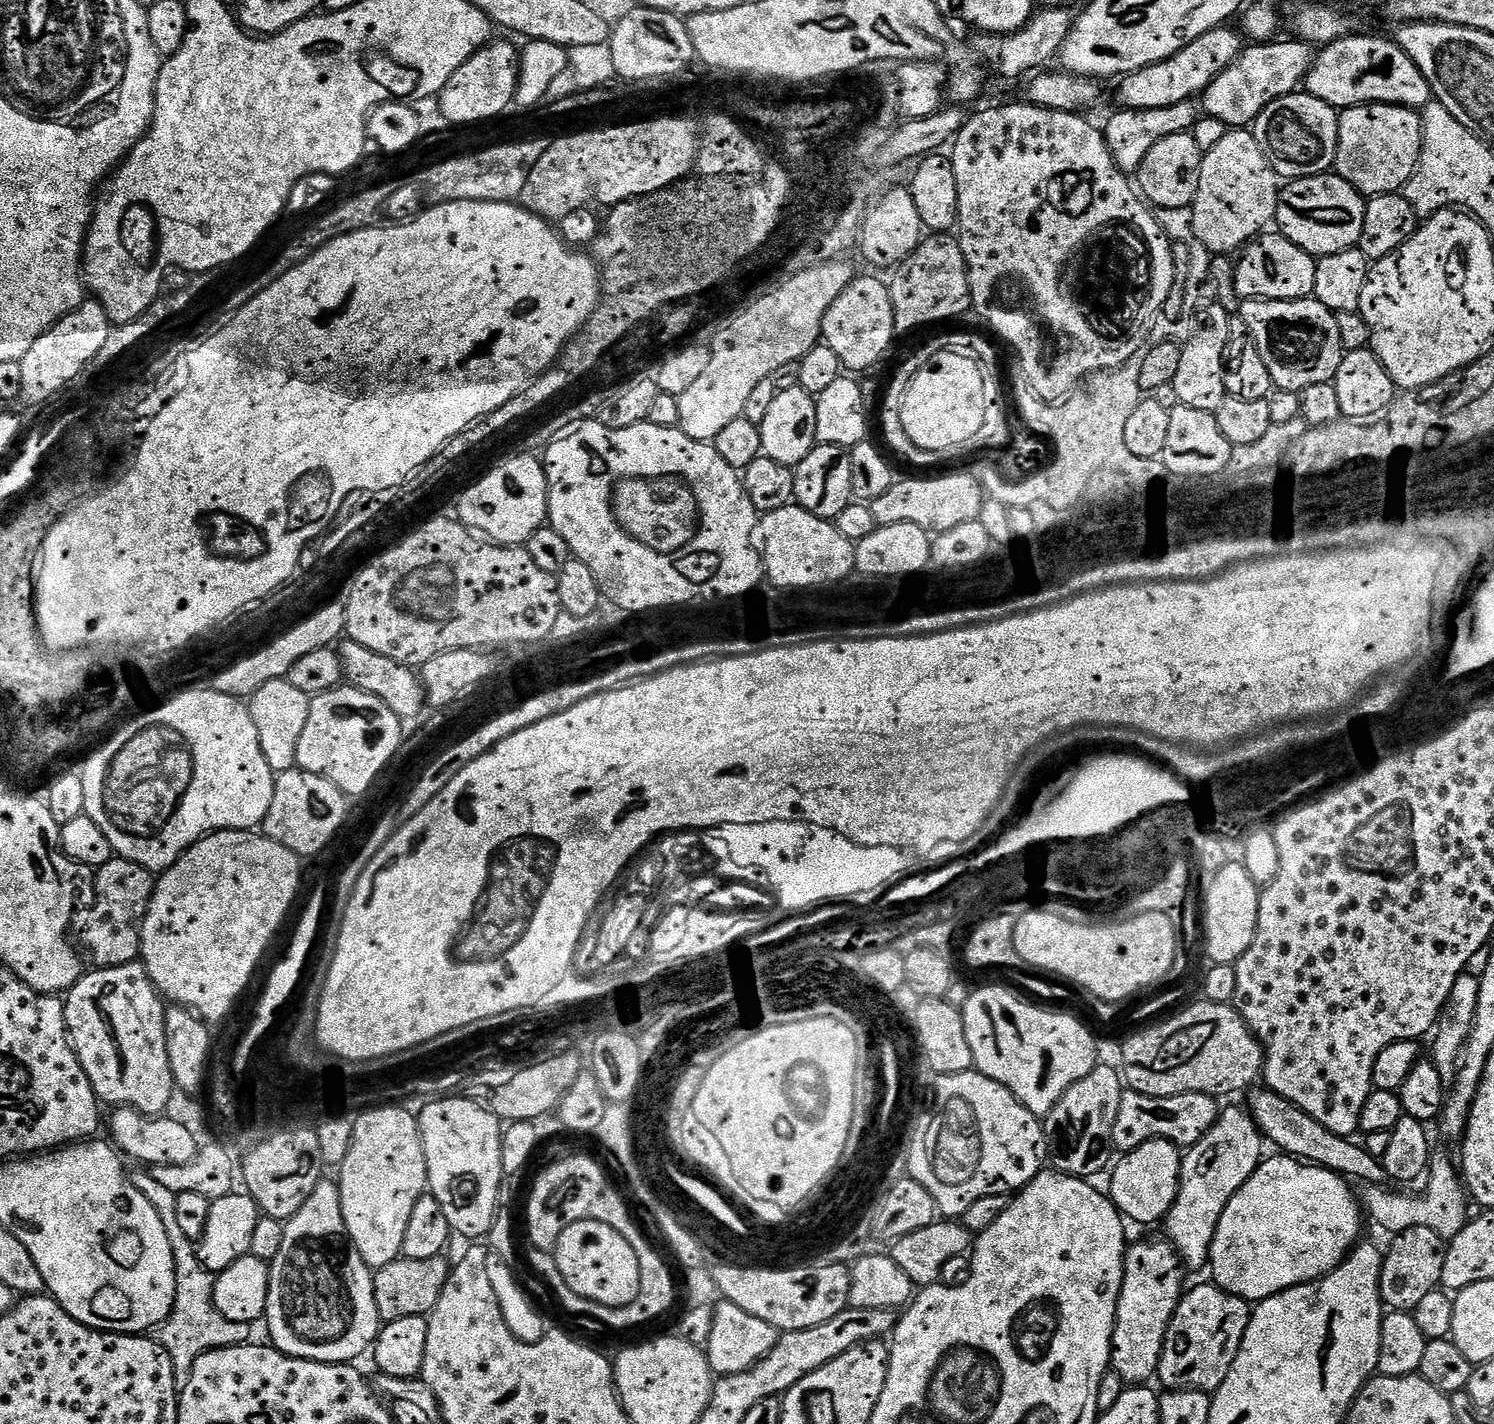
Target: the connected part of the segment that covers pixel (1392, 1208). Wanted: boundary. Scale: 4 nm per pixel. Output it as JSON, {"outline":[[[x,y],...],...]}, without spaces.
{"outline":[[[1438,1150],[1431,1153],[1431,1163],[1427,1168],[1426,1181],[1428,1185],[1425,1186],[1424,1192],[1420,1192],[1417,1196],[1407,1196],[1407,1191],[1398,1190],[1402,1192],[1384,1192],[1381,1185],[1370,1184],[1361,1187],[1358,1192],[1358,1199],[1362,1205],[1363,1211],[1372,1215],[1372,1220],[1376,1224],[1381,1224],[1382,1227],[1388,1231],[1388,1234],[1395,1234],[1397,1232],[1405,1232],[1414,1226],[1426,1226],[1429,1230],[1434,1230],[1434,1234],[1438,1234],[1444,1240],[1453,1240],[1458,1233],[1468,1224],[1470,1213],[1468,1213],[1468,1204],[1470,1205],[1470,1196],[1466,1191],[1466,1185],[1462,1179],[1461,1173],[1458,1171],[1457,1165],[1444,1152]]]}

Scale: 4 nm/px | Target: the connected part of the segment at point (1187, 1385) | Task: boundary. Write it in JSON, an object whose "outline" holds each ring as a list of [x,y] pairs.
{"outline":[[[1207,1283],[1197,1288],[1189,1287],[1181,1295],[1180,1305],[1172,1316],[1160,1355],[1158,1373],[1158,1380],[1165,1384],[1165,1389],[1214,1393],[1222,1386],[1222,1382],[1226,1382],[1226,1374],[1230,1374],[1234,1358],[1238,1358],[1252,1308],[1249,1301],[1241,1296],[1217,1288],[1215,1283]]]}

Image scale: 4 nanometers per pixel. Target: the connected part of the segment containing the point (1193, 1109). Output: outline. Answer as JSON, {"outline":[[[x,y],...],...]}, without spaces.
{"outline":[[[1131,1090],[1122,1094],[1118,1119],[1114,1122],[1113,1149],[1117,1153],[1133,1152],[1151,1140],[1168,1140],[1187,1150],[1197,1144],[1211,1130],[1218,1115],[1217,1097],[1206,1094],[1178,1094],[1177,1096],[1147,1096]]]}

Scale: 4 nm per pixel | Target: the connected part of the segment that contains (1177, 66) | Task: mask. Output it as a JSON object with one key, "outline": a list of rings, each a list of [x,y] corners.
{"outline":[[[1232,26],[1215,28],[1194,38],[1194,42],[1178,54],[1123,77],[1119,81],[1119,107],[1134,110],[1162,110],[1166,106],[1178,106],[1178,102],[1199,97],[1224,70],[1239,58],[1242,51],[1242,43],[1240,44],[1242,36],[1237,29],[1236,32]]]}

